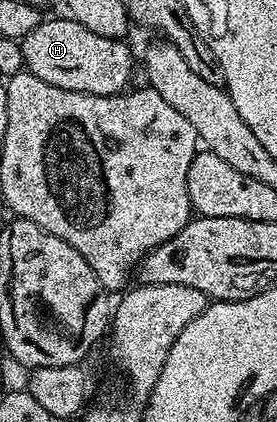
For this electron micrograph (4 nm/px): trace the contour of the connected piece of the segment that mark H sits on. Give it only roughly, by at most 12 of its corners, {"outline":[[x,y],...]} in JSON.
{"outline":[[74,18],[21,39],[26,73],[109,96],[132,85],[128,43]]}

